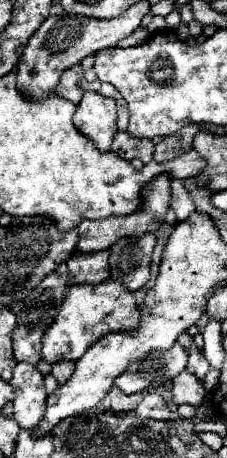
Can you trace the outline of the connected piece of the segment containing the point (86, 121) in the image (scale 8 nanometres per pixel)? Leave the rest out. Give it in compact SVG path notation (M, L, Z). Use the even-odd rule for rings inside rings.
M86 91L74 113L74 125L82 135L94 141L100 151L110 151L110 143L118 131L116 101L94 91Z

